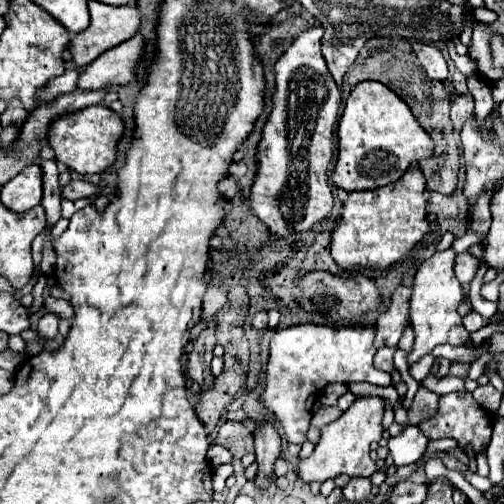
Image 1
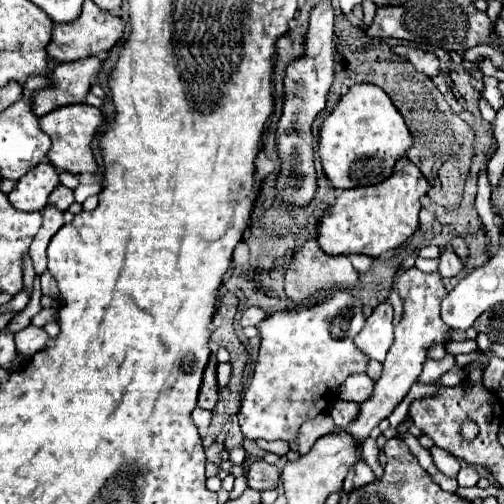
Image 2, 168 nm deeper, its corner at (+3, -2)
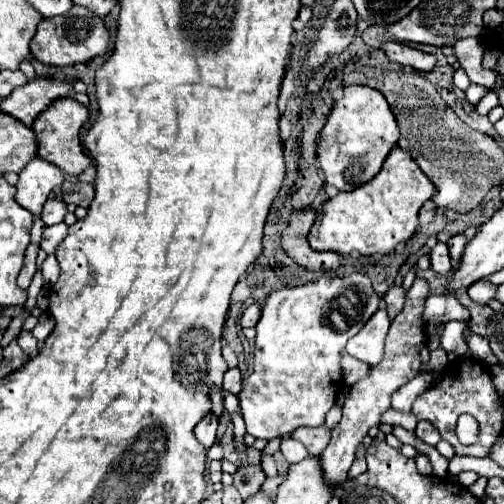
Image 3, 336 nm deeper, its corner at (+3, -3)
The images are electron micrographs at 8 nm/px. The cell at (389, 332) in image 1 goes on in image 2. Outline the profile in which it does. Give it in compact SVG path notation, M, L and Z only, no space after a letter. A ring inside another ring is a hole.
M382 302L366 318L366 326L356 336L356 346L378 362L384 362L384 356L388 354L388 348L392 346L394 340L392 318L394 318L392 304Z

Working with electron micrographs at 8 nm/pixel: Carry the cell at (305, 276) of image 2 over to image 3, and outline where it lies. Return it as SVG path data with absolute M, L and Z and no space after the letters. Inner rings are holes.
M302 207L302 209L294 209L290 219L288 219L288 227L282 231L280 243L282 249L302 267L310 269L310 271L318 271L318 269L338 269L340 265L340 255L332 253L332 251L314 251L308 245L308 231L312 227L316 219L316 213L312 207Z

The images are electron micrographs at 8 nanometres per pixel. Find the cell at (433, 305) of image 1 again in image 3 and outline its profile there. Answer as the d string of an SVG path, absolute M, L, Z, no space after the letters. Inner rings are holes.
M414 279L412 289L406 293L406 303L400 315L392 321L390 331L386 335L386 347L384 357L376 367L370 367L368 375L354 383L350 387L348 401L342 409L342 421L332 429L332 439L326 451L322 453L322 471L324 471L324 483L328 483L332 489L340 487L348 479L348 469L352 467L356 447L362 443L364 435L368 435L368 429L378 425L382 413L390 407L390 395L400 389L404 383L408 383L412 377L416 377L420 369L420 349L426 343L426 325L422 321L424 301L428 297L428 283L422 279Z

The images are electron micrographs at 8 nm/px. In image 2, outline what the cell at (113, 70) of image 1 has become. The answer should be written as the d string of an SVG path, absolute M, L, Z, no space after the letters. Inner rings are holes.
M96 56L58 64L52 72L52 80L54 80L56 88L40 90L36 94L36 98L32 100L34 114L44 116L46 112L52 112L60 106L84 102L92 88L92 78L96 78L100 74L102 66L104 66L104 60L100 60Z

